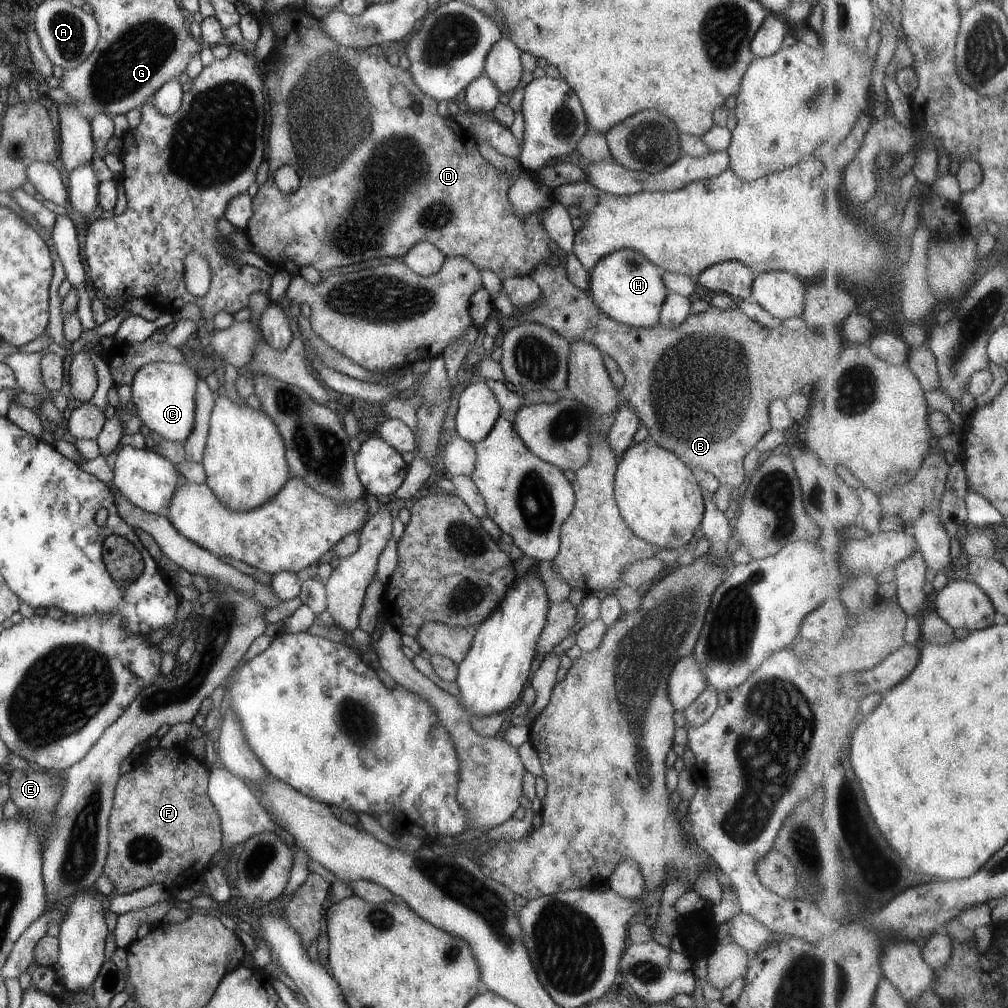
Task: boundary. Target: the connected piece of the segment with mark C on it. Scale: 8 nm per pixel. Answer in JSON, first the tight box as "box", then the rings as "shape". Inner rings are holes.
{"box":[130,361,197,442],"shape":[[[162,361],[151,362],[141,366],[130,383],[131,398],[135,406],[136,416],[141,424],[149,431],[155,432],[160,440],[170,442],[184,442],[191,434],[195,420],[195,390],[197,385],[197,374],[185,363],[165,363]]]}

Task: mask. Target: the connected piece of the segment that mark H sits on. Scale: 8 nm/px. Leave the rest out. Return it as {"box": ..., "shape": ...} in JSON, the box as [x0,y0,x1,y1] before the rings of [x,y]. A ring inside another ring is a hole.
{"box":[589,250,667,326],"shape":[[[615,250],[603,256],[589,271],[590,298],[602,314],[623,326],[654,326],[659,322],[659,312],[667,294],[661,279],[662,273],[661,269],[648,262],[639,252]]]}

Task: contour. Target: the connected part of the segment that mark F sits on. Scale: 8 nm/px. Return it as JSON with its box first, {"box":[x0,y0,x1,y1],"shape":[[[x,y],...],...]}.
{"box":[102,745,223,895],"shape":[[[184,745],[171,746],[171,748],[156,747],[149,749],[149,754],[145,756],[143,762],[139,762],[137,766],[126,767],[121,771],[119,780],[117,780],[113,790],[113,804],[111,812],[109,812],[109,818],[107,818],[108,848],[102,870],[102,876],[107,876],[109,882],[113,884],[116,895],[129,894],[154,883],[163,885],[167,890],[182,889],[203,878],[204,872],[211,867],[211,858],[221,848],[221,838],[223,836],[217,810],[215,810],[215,806],[211,804],[211,800],[207,797],[209,774],[209,769],[203,761],[194,757]]]}

